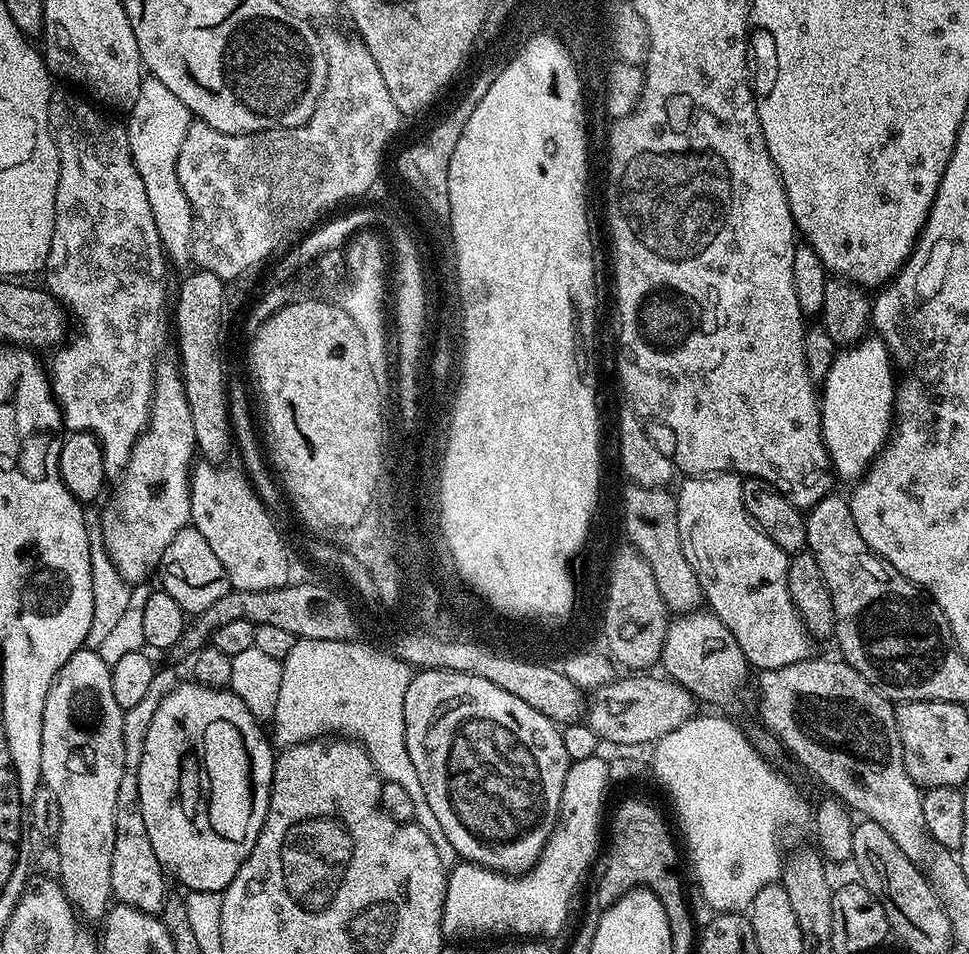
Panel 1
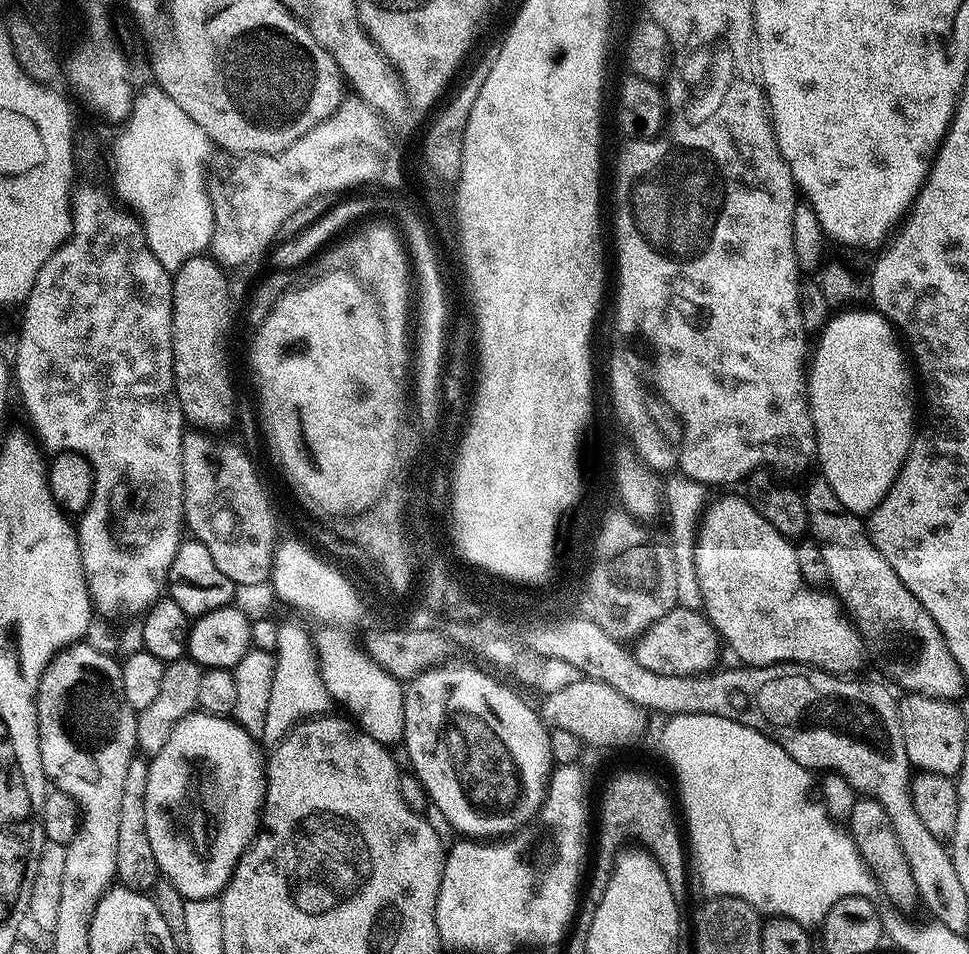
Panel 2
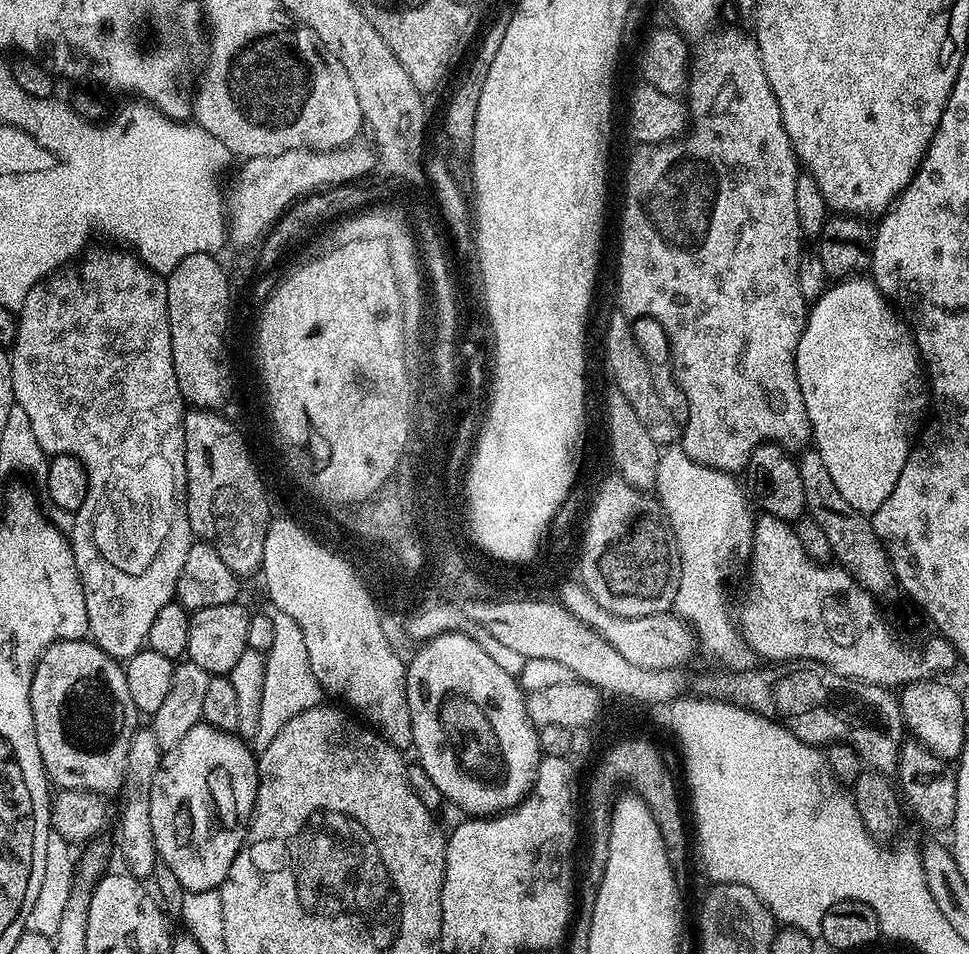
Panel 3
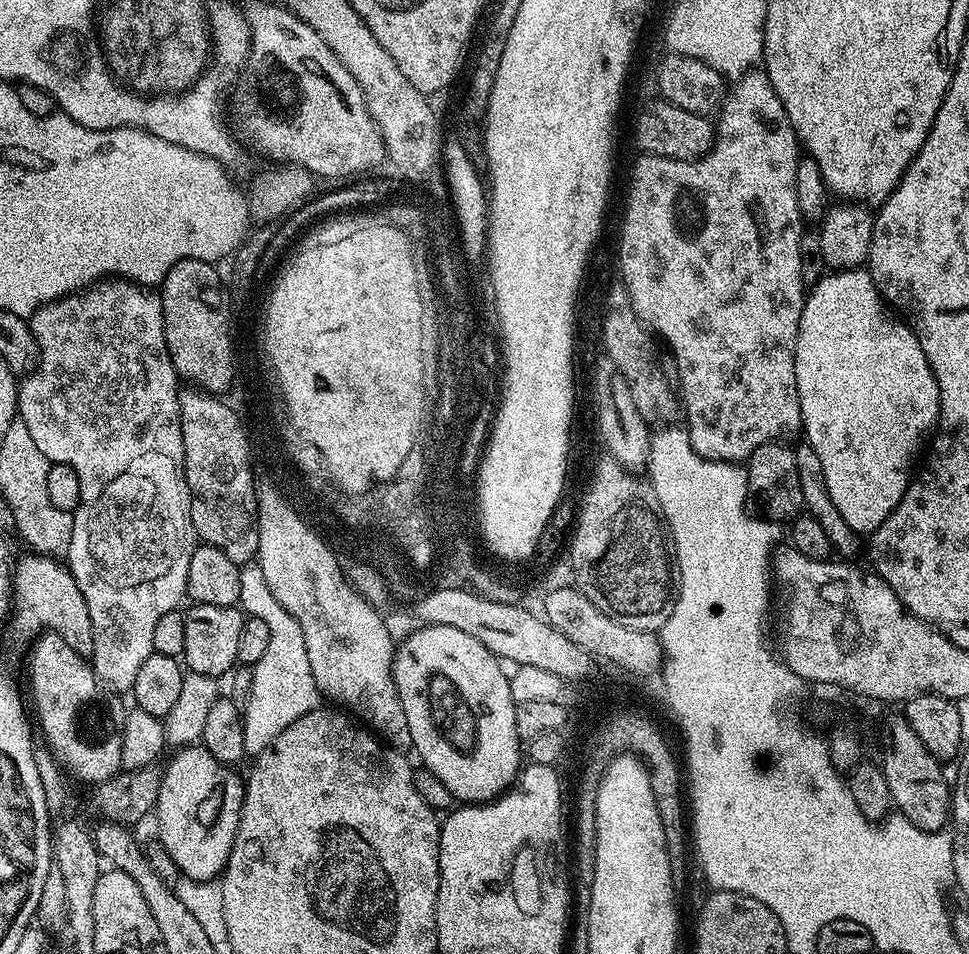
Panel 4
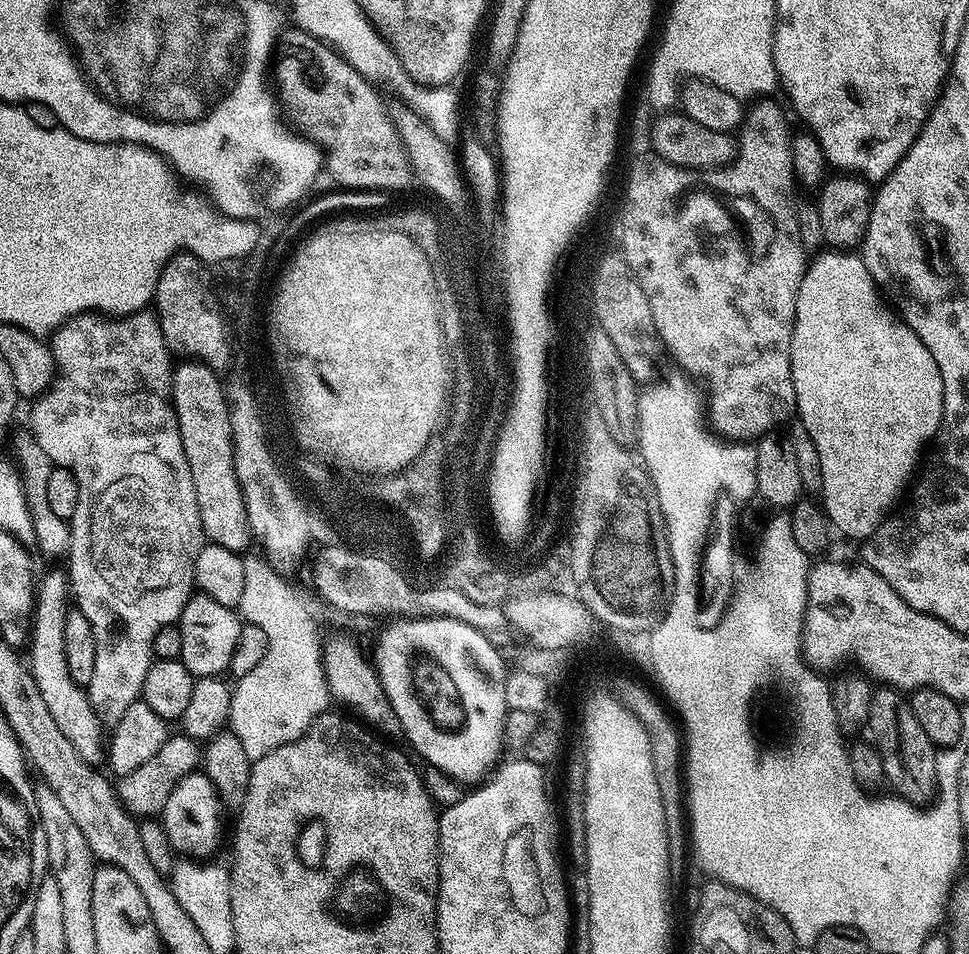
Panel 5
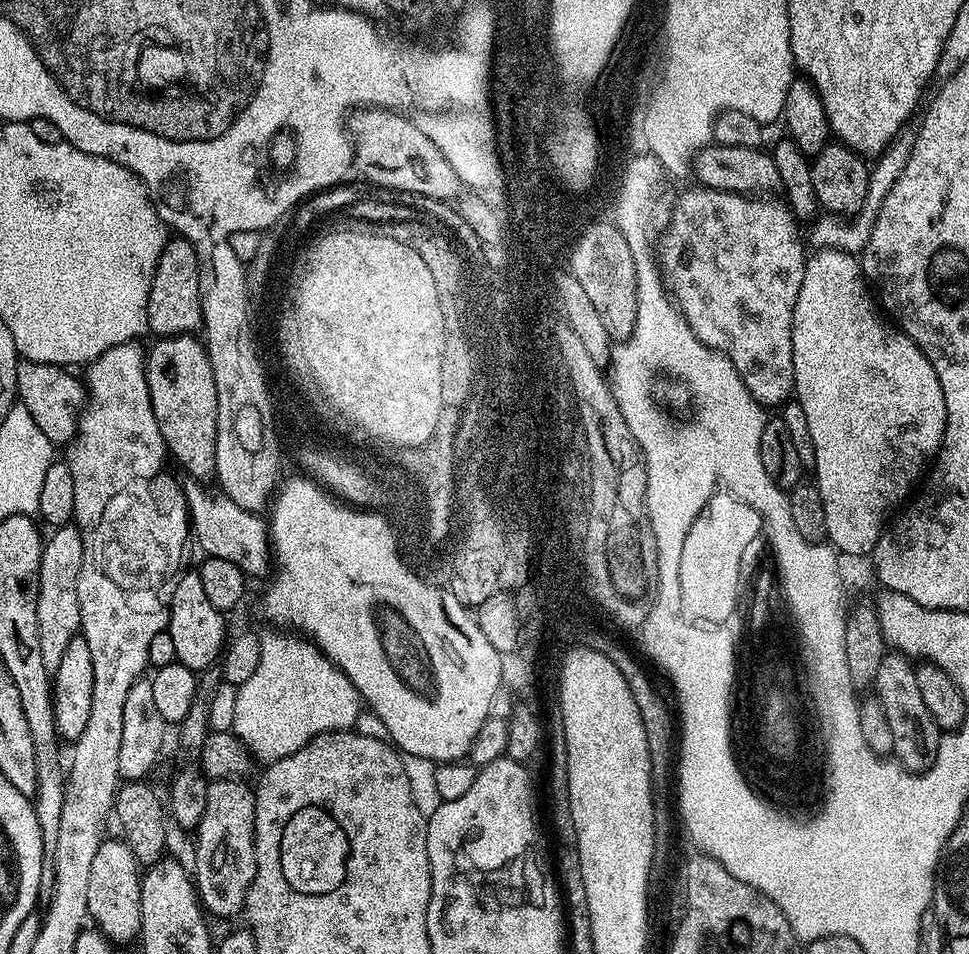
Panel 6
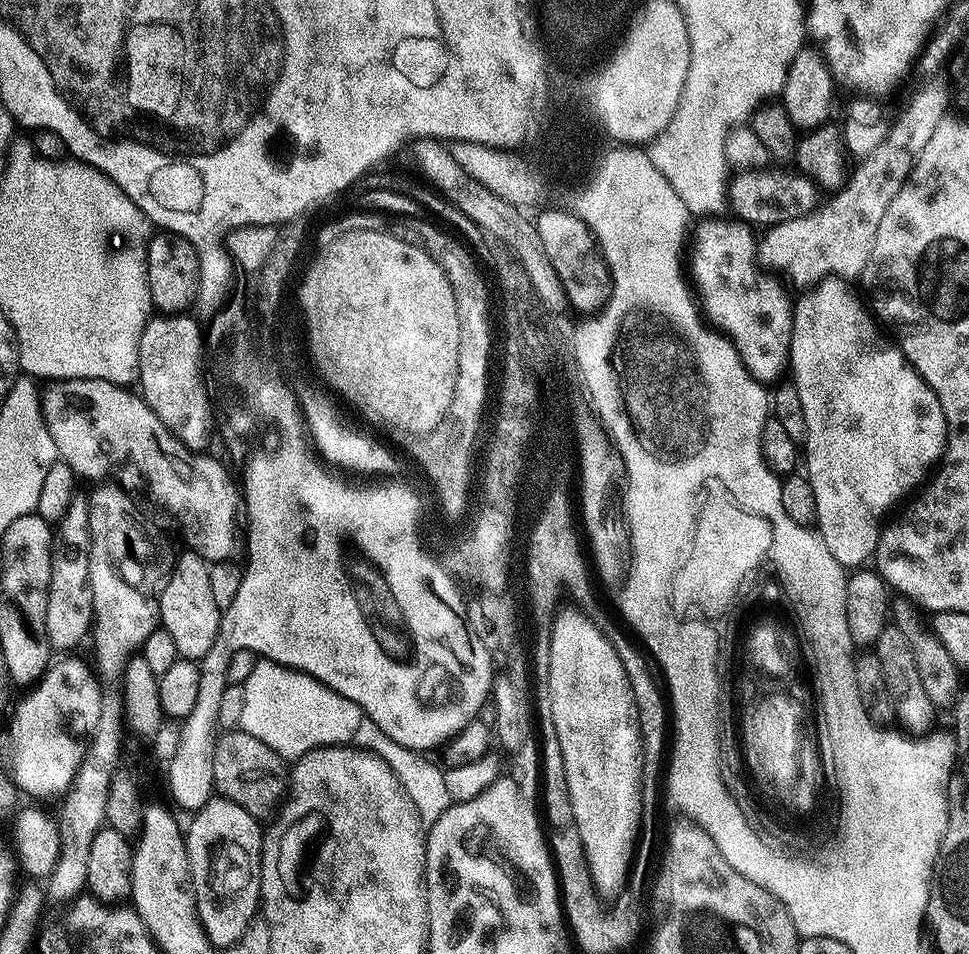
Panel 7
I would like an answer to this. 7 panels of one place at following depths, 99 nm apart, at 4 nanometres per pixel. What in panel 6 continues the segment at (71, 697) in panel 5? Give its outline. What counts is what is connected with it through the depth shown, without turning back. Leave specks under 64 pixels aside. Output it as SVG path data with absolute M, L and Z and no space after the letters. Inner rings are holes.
M75 523L61 524L52 537L44 540L40 559L40 594L38 596L38 636L42 638L42 658L50 670L60 664L66 646L80 632L80 603L78 602L78 574L82 570L84 543Z

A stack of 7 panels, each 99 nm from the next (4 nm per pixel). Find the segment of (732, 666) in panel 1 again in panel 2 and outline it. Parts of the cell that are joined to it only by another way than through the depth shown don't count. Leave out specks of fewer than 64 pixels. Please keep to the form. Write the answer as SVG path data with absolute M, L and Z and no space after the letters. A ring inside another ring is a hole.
M677 606L670 610L654 626L650 626L638 637L634 644L634 655L646 670L654 670L654 674L678 674L679 676L695 676L707 674L717 667L720 660L722 641L716 628L703 611Z

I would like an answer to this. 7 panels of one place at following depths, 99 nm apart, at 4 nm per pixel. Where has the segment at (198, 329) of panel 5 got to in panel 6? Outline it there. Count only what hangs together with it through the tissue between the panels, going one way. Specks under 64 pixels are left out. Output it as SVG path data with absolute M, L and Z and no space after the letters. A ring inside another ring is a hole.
M172 238L158 258L158 266L154 270L154 278L150 282L150 298L148 299L148 328L156 331L157 337L192 334L203 325L202 298L200 296L200 263L196 257L194 246L189 240Z

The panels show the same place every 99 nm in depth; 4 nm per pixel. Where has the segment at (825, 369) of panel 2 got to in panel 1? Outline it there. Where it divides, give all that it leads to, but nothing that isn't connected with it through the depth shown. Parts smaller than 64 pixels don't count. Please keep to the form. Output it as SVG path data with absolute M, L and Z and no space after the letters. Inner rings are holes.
M865 338L847 350L837 351L818 399L822 438L832 471L839 479L859 481L887 444L894 427L896 382L892 356L879 338Z

